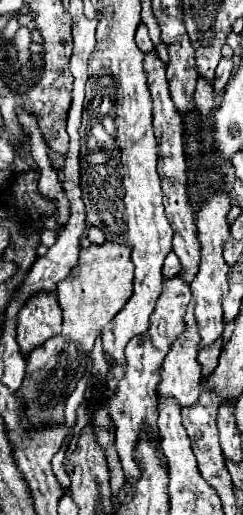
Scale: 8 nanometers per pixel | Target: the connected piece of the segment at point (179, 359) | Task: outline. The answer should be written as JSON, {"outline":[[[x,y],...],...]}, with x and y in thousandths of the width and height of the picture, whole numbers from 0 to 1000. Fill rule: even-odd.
{"outline":[[[774,588],[757,627],[765,627],[757,647],[741,650],[741,658],[724,658],[724,666],[708,666],[691,689],[675,693],[667,736],[650,751],[658,771],[716,771],[724,779],[741,779],[749,790],[807,783],[807,775],[823,771],[823,736],[831,736],[823,705],[807,697],[823,650],[790,588]]]}

